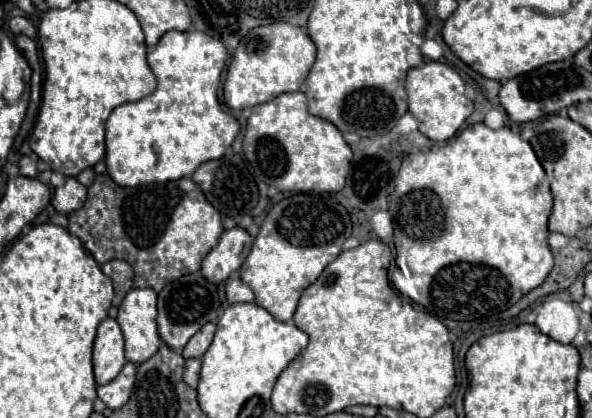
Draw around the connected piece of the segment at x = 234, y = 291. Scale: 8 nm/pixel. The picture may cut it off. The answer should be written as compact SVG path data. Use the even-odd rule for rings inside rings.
M229 279L227 285L227 299L229 303L243 303L243 301L253 301L253 291L249 285L245 285L241 279Z

